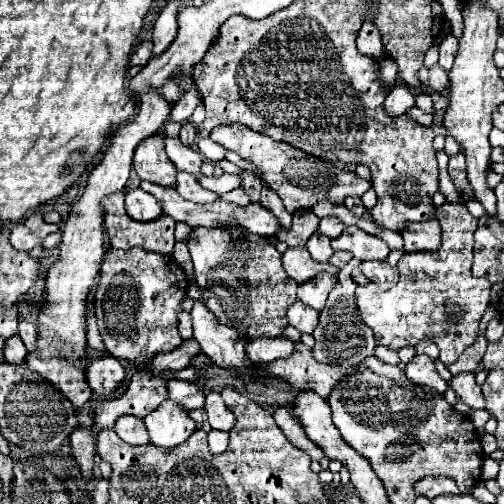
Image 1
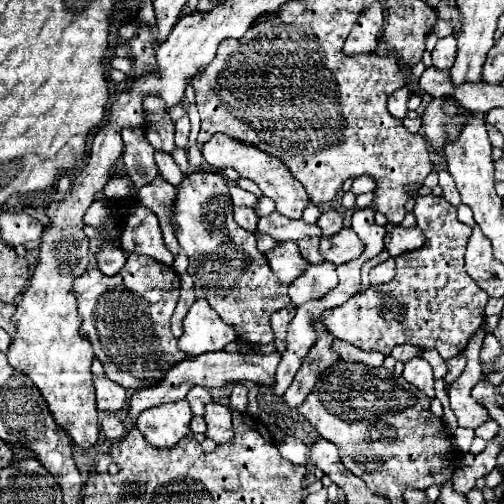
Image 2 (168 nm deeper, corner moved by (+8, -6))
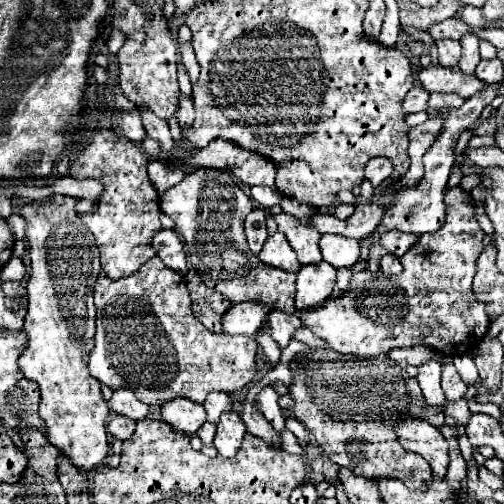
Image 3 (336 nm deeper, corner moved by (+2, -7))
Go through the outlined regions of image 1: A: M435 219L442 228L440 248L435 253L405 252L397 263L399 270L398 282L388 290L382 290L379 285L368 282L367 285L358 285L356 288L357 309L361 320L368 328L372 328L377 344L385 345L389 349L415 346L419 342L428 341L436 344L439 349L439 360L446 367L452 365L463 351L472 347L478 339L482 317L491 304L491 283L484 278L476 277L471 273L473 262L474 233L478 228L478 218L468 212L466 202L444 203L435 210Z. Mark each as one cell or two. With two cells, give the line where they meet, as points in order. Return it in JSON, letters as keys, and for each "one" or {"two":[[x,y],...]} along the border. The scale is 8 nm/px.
{"A":"one"}

